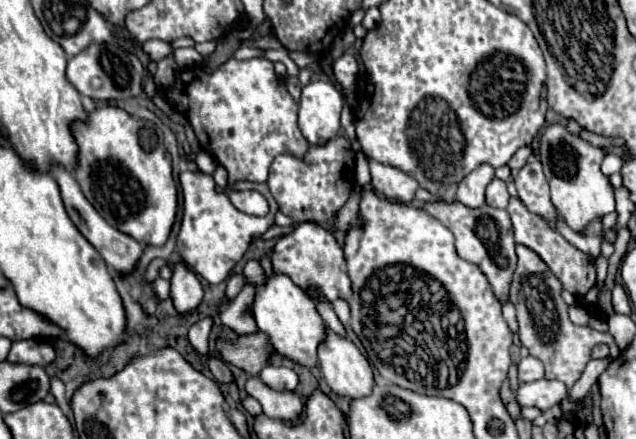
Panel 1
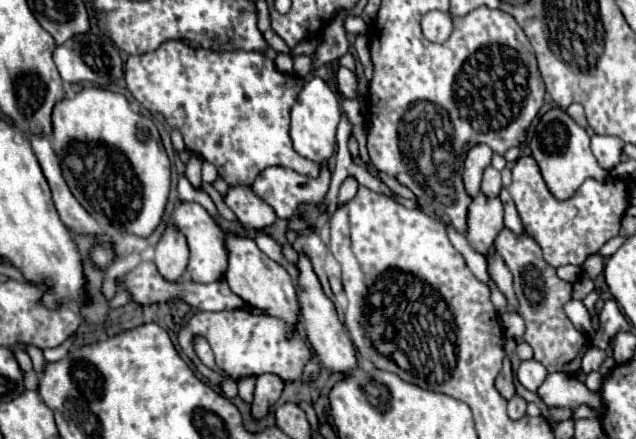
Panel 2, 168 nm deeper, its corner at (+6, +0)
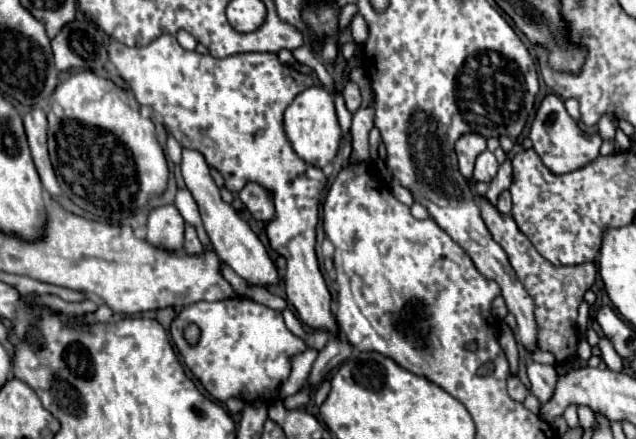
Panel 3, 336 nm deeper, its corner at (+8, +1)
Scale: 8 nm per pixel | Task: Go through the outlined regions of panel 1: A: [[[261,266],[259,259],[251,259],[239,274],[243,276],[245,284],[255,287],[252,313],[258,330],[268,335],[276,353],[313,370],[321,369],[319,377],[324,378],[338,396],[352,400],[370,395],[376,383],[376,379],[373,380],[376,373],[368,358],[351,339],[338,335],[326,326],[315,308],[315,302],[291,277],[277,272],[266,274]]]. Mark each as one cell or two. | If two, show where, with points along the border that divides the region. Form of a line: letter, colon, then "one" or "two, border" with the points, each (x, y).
A: two, border (327, 327), (325, 329), (325, 336), (318, 344), (316, 350), (317, 368)

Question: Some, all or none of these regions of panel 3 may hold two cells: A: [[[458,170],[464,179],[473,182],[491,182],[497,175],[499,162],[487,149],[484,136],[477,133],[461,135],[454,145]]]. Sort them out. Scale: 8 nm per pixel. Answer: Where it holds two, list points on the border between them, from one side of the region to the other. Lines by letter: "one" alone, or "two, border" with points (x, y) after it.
A: two, border (486, 149), (475, 159), (471, 174), (472, 179)

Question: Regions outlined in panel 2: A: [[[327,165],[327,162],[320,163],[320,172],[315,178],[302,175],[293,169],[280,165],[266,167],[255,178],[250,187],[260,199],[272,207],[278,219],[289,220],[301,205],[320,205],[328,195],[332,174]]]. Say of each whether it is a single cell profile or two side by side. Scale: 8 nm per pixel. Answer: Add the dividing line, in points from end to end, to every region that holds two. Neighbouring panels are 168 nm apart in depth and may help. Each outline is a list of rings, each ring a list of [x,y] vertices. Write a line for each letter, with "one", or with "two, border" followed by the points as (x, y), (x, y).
A: one

